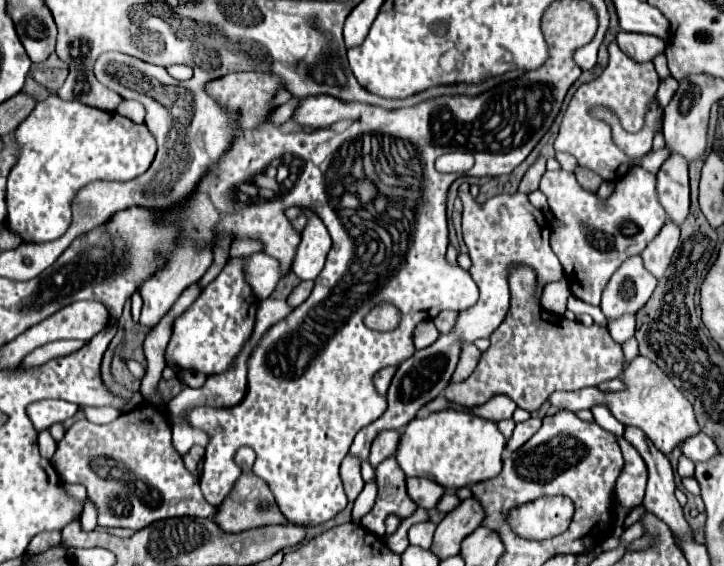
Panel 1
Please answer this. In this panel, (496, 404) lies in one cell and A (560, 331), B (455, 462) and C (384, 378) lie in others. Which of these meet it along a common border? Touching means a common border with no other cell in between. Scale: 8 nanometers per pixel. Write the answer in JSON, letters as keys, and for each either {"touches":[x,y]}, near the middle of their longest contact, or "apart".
{"A":{"touches":[491,398]},"B":{"touches":[480,416]},"C":"apart"}

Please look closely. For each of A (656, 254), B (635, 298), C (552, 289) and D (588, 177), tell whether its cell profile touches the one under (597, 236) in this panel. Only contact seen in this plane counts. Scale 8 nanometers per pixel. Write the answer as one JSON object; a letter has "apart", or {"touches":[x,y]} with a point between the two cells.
{"A":{"touches":[654,236]},"B":{"touches":[613,273]},"C":{"touches":[568,286]},"D":{"touches":[581,185]}}

